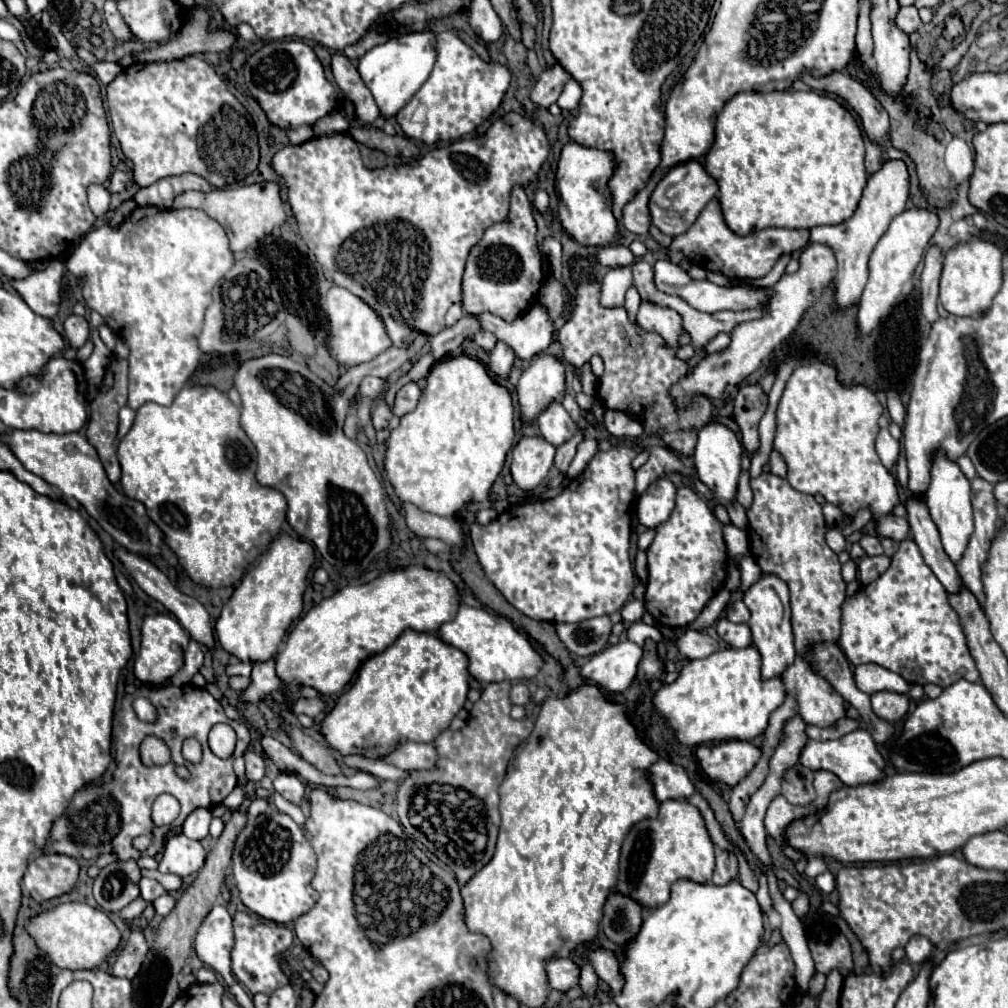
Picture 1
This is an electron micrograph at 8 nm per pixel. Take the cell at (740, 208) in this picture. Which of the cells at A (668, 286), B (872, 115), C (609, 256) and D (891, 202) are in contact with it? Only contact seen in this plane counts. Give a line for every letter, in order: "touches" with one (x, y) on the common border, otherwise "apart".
A: apart
B: touches (821, 92)
C: apart
D: touches (847, 218)

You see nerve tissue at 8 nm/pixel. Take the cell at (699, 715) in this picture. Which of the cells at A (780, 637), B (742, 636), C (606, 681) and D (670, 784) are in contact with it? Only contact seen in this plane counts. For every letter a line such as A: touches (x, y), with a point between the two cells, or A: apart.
A: touches (760, 666)
B: touches (740, 647)
C: apart
D: apart

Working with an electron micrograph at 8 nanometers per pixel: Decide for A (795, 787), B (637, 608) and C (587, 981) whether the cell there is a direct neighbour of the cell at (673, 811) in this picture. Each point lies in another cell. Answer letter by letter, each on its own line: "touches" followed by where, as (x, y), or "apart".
A: apart
B: apart
C: apart

